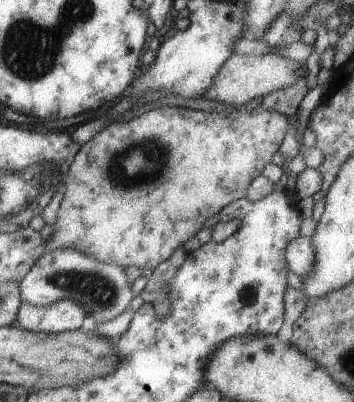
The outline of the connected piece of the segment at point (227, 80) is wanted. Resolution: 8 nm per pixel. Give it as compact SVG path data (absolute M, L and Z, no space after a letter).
M265 52L263 55L233 53L227 62L220 68L217 78L205 91L206 96L213 100L223 102L225 106L243 106L251 100L257 100L271 94L273 91L280 91L293 85L306 74L306 64Z

